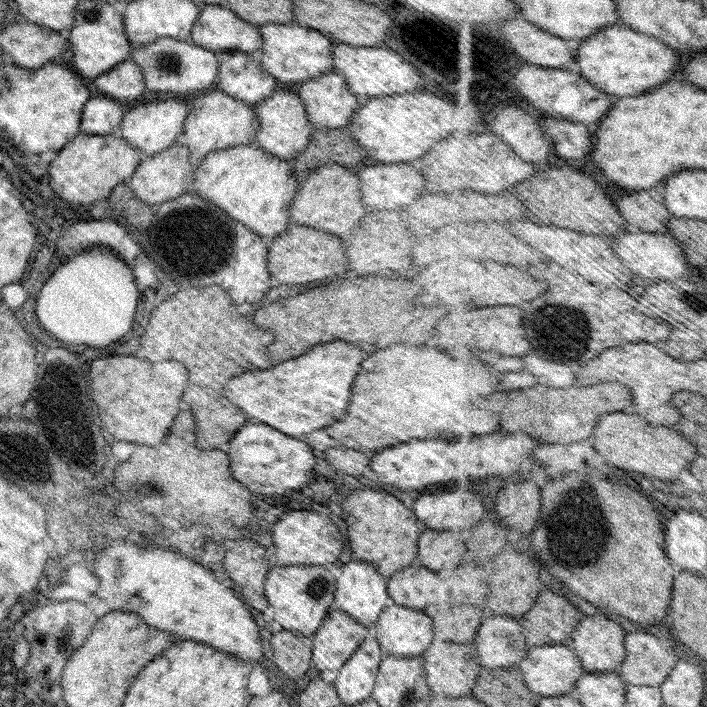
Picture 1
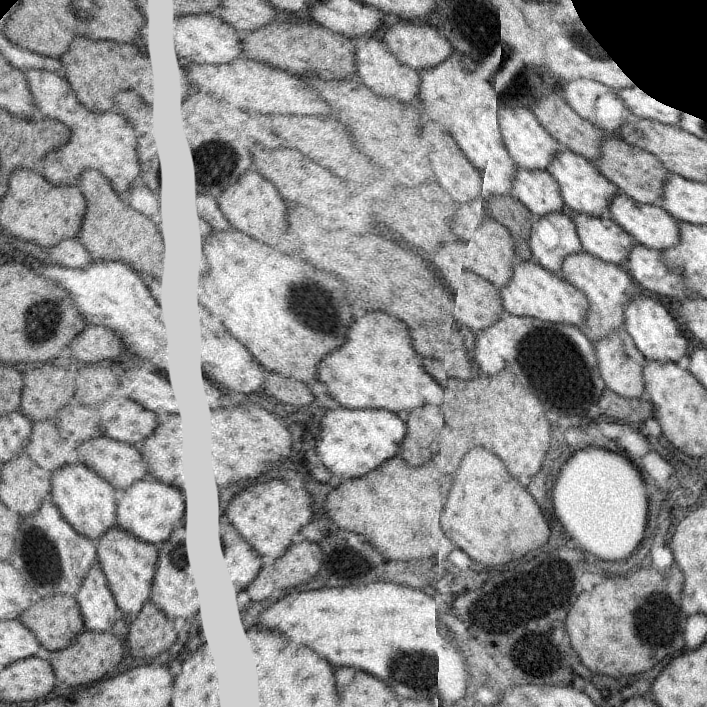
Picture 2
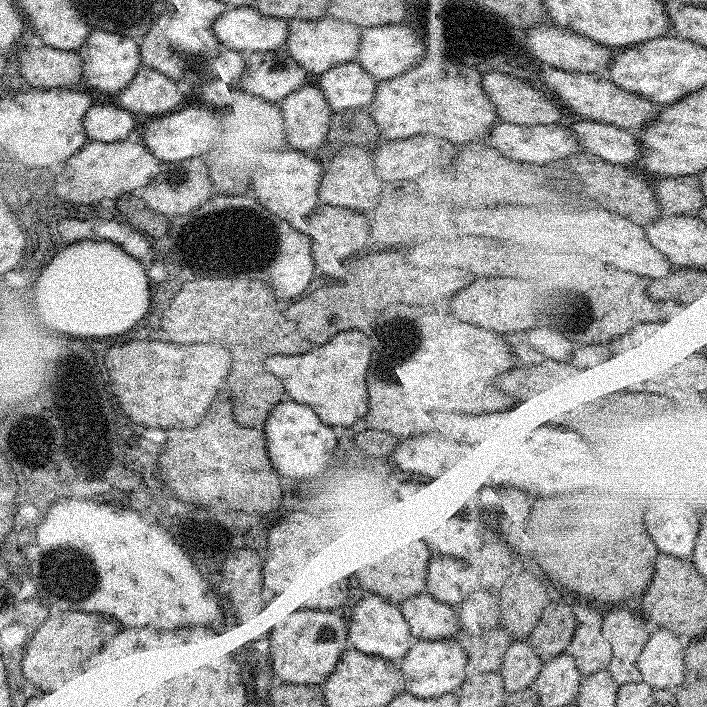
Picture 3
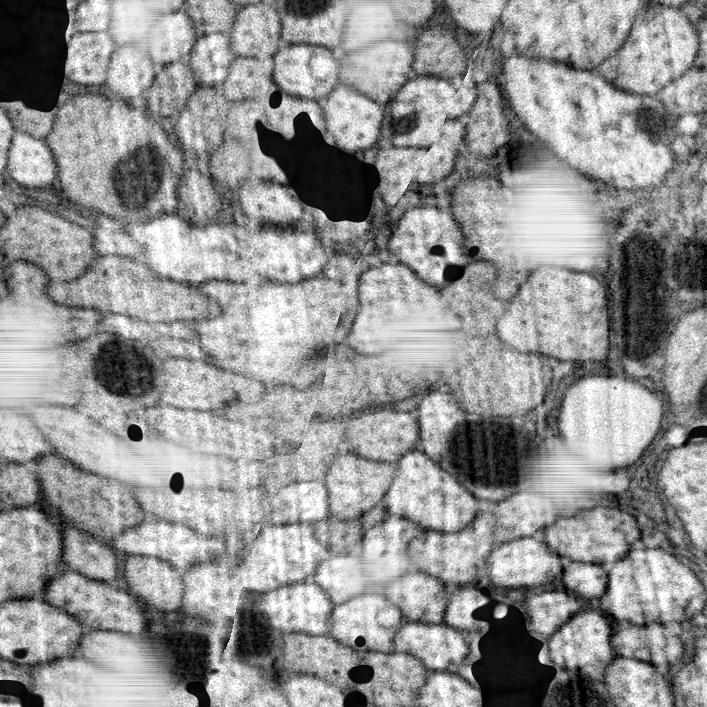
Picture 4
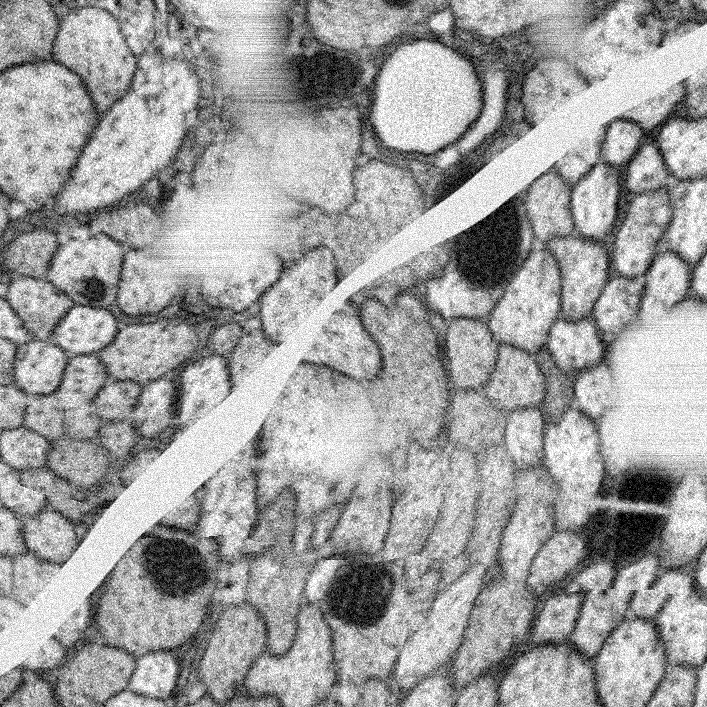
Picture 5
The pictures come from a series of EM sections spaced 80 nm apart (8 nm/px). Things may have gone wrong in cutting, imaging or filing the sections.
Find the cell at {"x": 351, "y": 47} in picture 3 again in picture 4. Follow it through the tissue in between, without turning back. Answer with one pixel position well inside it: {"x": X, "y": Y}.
{"x": 367, "y": 622}

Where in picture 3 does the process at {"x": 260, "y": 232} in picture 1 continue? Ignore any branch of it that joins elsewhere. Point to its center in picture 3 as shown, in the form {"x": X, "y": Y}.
{"x": 294, "y": 183}

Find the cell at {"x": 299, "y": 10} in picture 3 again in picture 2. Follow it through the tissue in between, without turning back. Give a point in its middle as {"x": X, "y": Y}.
{"x": 638, "y": 175}

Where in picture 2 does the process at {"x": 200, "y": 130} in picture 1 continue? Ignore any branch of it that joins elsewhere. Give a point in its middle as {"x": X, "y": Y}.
{"x": 606, "y": 288}

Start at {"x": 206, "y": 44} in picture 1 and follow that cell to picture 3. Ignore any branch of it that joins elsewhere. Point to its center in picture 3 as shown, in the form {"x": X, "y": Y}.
{"x": 244, "y": 30}

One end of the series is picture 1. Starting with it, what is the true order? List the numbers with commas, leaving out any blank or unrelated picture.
1, 5, 4, 2, 3

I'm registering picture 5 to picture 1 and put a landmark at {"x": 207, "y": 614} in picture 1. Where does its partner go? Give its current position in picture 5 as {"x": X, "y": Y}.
{"x": 100, "y": 166}

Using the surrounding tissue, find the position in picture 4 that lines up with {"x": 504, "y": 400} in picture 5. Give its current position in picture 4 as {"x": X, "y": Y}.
{"x": 344, "y": 474}

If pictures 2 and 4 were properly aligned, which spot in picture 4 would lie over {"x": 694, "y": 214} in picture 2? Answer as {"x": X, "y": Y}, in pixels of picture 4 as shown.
{"x": 450, "y": 685}

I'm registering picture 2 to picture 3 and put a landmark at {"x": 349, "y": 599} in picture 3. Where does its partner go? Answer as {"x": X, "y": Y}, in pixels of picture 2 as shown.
{"x": 227, "y": 506}

